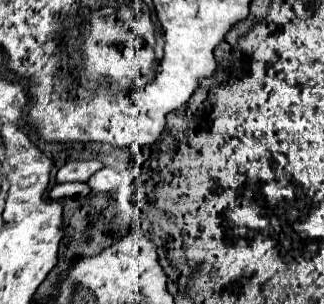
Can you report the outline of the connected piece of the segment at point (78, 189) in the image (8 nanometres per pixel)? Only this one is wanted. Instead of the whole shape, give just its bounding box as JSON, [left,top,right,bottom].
[50,183,90,199]

